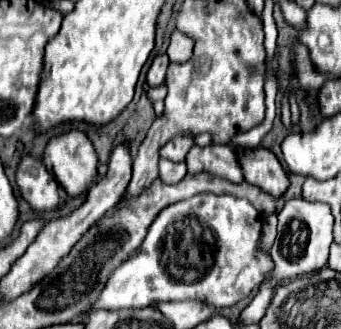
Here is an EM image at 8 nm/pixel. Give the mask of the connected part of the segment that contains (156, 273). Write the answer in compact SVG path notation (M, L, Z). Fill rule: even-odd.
M198 193L190 199L168 205L160 211L158 219L148 227L148 235L142 241L142 247L122 263L106 291L98 297L98 303L90 309L130 309L130 307L146 307L158 301L182 301L182 299L202 299L212 307L230 307L240 299L248 297L252 289L256 289L264 275L272 269L268 253L258 253L256 243L262 231L260 213L244 199L236 199L232 195L216 195L216 193ZM192 217L200 221L202 227L192 227Z

